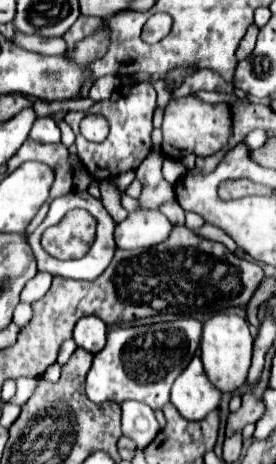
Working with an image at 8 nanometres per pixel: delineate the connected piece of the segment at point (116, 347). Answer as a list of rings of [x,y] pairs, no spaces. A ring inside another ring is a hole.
[[[180,318],[174,322],[160,322],[160,324],[148,324],[148,326],[134,326],[134,328],[120,328],[114,326],[108,332],[108,342],[102,352],[94,356],[94,364],[86,378],[86,394],[92,402],[124,402],[124,400],[138,400],[148,404],[150,408],[158,410],[164,404],[170,402],[170,388],[172,382],[178,378],[178,374],[190,364],[192,356],[196,354],[196,348],[200,346],[202,338],[202,322],[196,318]]]

